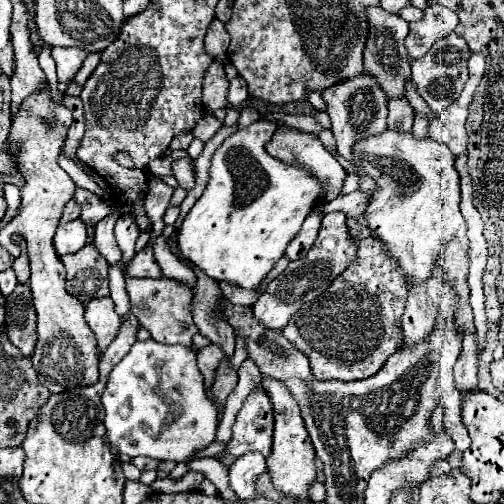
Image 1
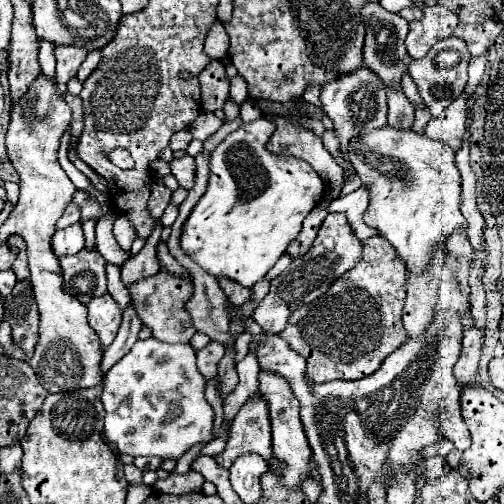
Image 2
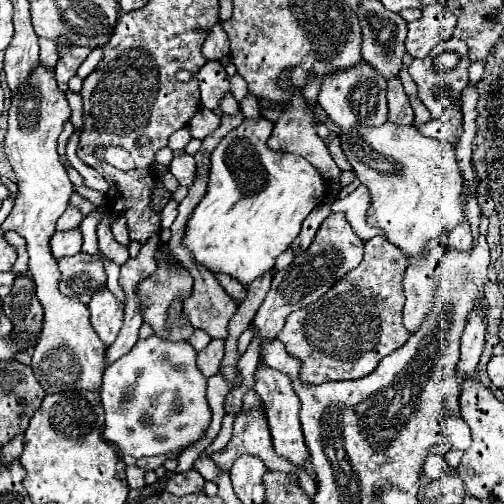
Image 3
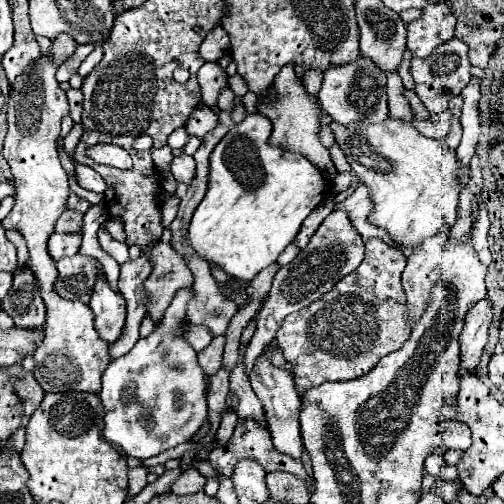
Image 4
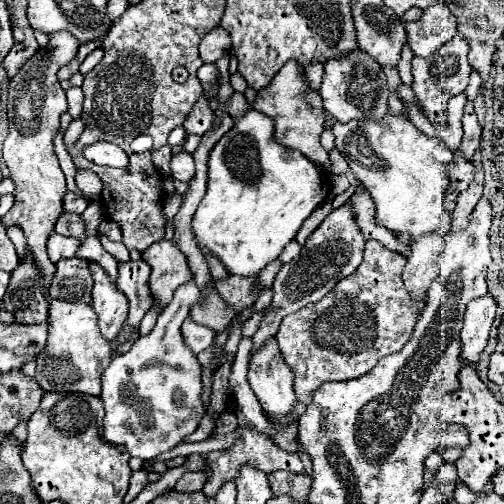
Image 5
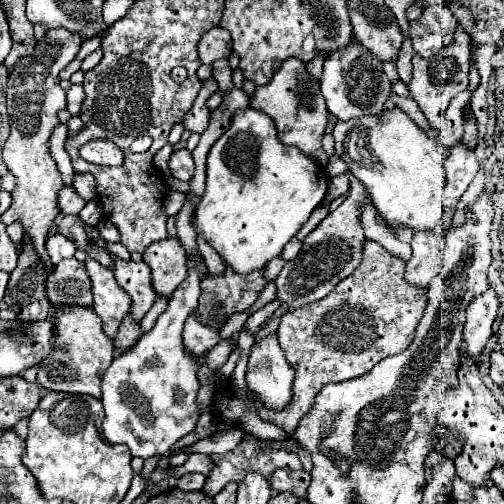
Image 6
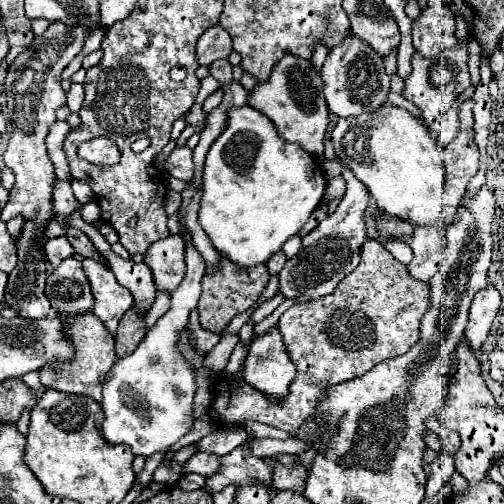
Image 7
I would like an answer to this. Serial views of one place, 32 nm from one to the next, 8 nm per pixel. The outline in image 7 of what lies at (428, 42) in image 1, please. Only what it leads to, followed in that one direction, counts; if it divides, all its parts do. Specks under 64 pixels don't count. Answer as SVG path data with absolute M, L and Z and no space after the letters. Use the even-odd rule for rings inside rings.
M446 4L428 6L412 22L414 50L420 52L424 58L436 58L440 50L458 46L458 38L454 30L456 30L456 22Z

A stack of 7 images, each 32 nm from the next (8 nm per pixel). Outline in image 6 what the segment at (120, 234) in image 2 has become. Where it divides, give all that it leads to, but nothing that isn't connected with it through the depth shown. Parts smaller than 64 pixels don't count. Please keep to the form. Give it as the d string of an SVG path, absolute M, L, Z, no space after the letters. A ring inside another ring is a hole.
M102 220L102 222L98 224L98 232L100 232L100 236L102 236L104 240L108 240L108 242L120 242L120 232L118 232L118 228L116 228L110 220Z

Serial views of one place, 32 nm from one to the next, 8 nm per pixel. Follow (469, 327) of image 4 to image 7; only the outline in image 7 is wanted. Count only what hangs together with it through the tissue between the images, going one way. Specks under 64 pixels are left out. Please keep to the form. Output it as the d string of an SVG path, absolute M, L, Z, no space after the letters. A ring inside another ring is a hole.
M494 286L478 292L468 310L468 326L464 330L464 342L472 352L478 352L490 334L490 326L500 308L500 294Z

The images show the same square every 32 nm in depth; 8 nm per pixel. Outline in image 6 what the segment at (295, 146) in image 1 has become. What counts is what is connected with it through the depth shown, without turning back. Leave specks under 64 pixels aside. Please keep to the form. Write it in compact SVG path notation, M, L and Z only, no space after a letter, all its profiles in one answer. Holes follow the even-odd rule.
M284 60L282 68L276 72L270 84L266 84L264 88L256 88L256 94L252 96L250 106L254 110L268 114L274 120L278 138L282 144L300 148L306 156L310 156L322 168L328 164L328 156L322 150L322 134L326 132L328 110L324 108L320 86L314 80L308 82L306 64L300 64L300 60Z

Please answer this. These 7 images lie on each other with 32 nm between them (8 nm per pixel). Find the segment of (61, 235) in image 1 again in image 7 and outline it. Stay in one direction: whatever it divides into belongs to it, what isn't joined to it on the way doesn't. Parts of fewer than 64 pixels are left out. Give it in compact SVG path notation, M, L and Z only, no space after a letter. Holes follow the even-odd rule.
M58 236L58 238L50 238L44 244L44 252L48 256L48 262L56 268L56 264L60 264L60 260L64 258L72 258L74 256L74 248L68 242L66 236Z

